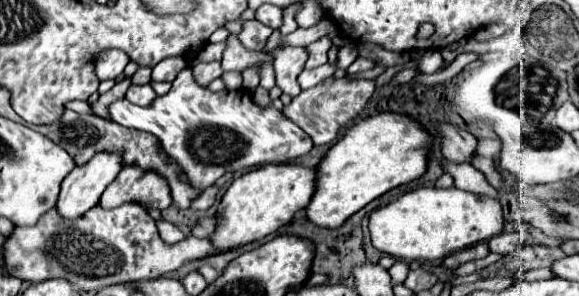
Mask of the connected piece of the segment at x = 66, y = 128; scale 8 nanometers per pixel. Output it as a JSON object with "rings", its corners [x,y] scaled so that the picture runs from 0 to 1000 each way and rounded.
{"rings":[[[112,372],[109,399],[95,419],[81,419],[81,426],[54,426],[64,446],[78,453],[81,466],[88,466],[95,486],[102,486],[105,500],[112,500],[126,534],[130,554],[147,554],[154,547],[157,527],[164,527],[168,514],[188,507],[188,514],[209,514],[212,520],[212,554],[240,554],[244,568],[261,568],[271,588],[282,588],[292,608],[295,628],[295,662],[302,676],[302,689],[309,689],[309,703],[326,703],[330,682],[337,669],[347,662],[347,642],[337,635],[330,615],[316,615],[309,601],[309,574],[302,568],[302,541],[295,541],[282,507],[278,486],[271,473],[271,459],[261,459],[254,446],[244,439],[230,439],[230,432],[212,432],[206,419],[192,419],[188,405],[178,405],[164,385],[133,385],[126,372]]]}

